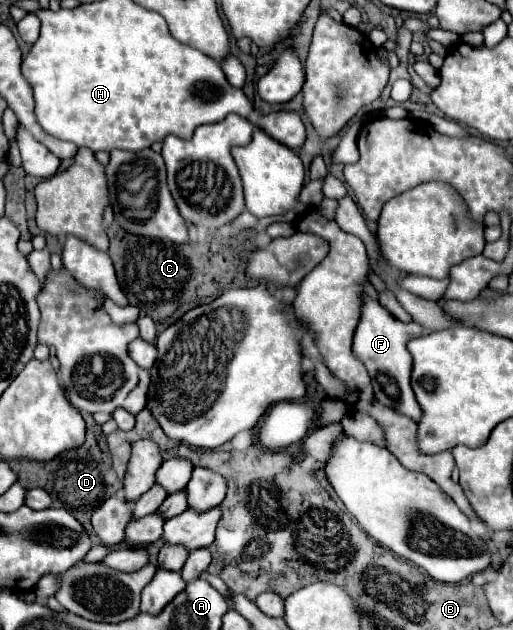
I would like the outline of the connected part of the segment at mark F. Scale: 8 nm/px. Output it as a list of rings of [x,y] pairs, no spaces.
[[[366,297],[364,307],[362,307],[362,319],[354,335],[354,353],[362,359],[366,365],[370,377],[372,377],[372,387],[376,399],[384,407],[392,407],[394,411],[400,411],[402,415],[408,415],[412,421],[420,421],[420,405],[416,403],[416,395],[410,385],[410,373],[412,373],[412,355],[406,349],[406,343],[412,337],[422,335],[422,325],[420,323],[402,323],[398,321],[388,309],[384,309],[378,301]]]

